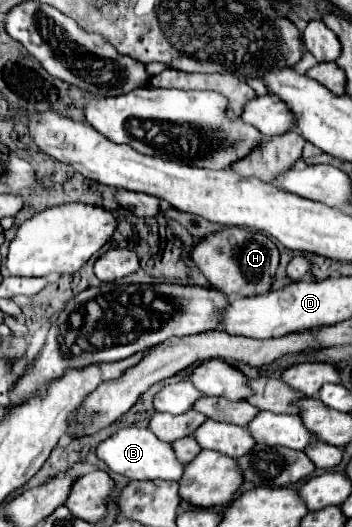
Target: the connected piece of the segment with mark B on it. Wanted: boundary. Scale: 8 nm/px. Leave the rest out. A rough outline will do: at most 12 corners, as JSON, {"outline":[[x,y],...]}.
{"outline":[[120,428],[96,456],[130,480],[180,480],[168,442]]}

